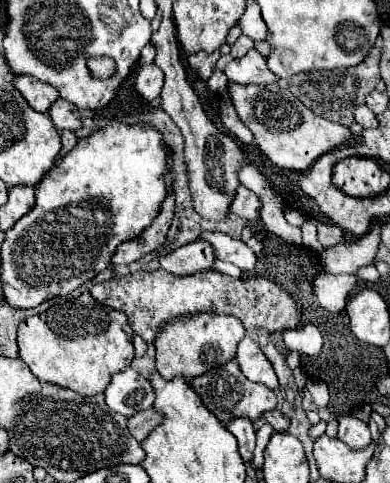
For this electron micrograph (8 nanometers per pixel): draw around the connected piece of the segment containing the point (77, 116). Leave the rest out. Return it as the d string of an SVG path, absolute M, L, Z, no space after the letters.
M57 100L49 108L49 118L53 120L57 130L79 130L81 128L81 112L77 106L69 104L67 100Z

